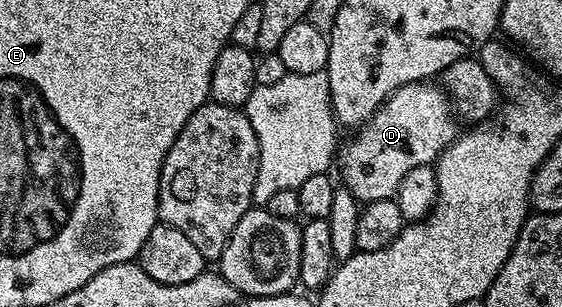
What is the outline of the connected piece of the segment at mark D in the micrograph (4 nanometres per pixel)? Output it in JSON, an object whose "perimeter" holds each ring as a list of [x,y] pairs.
{"perimeter":[[[436,82],[408,83],[395,89],[392,95],[377,108],[377,112],[352,132],[353,139],[347,140],[346,143],[344,140],[340,144],[339,154],[335,159],[336,166],[338,168],[341,166],[340,182],[361,205],[394,198],[403,177],[407,177],[411,169],[436,164],[437,158],[457,138],[459,128],[453,120],[453,111],[455,112],[454,104]]]}

